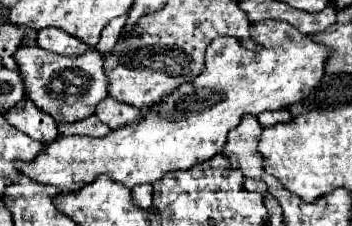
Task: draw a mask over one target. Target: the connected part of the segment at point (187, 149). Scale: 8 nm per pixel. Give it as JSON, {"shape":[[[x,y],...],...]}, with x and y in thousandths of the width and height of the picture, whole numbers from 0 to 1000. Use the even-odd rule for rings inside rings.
{"shape":[[[798,88],[713,106],[713,159],[747,221],[707,230],[645,159],[605,177],[582,239],[582,319],[503,389],[503,407],[486,407],[469,460],[423,478],[401,549],[315,575],[293,611],[162,602],[94,717],[48,717],[48,743],[99,805],[162,823],[179,850],[219,850],[281,770],[310,770],[321,796],[378,832],[389,814],[435,814],[480,752],[531,752],[628,681],[651,575],[690,513],[804,487],[866,442],[918,345],[923,283],[946,239],[923,195],[889,186]]]}

